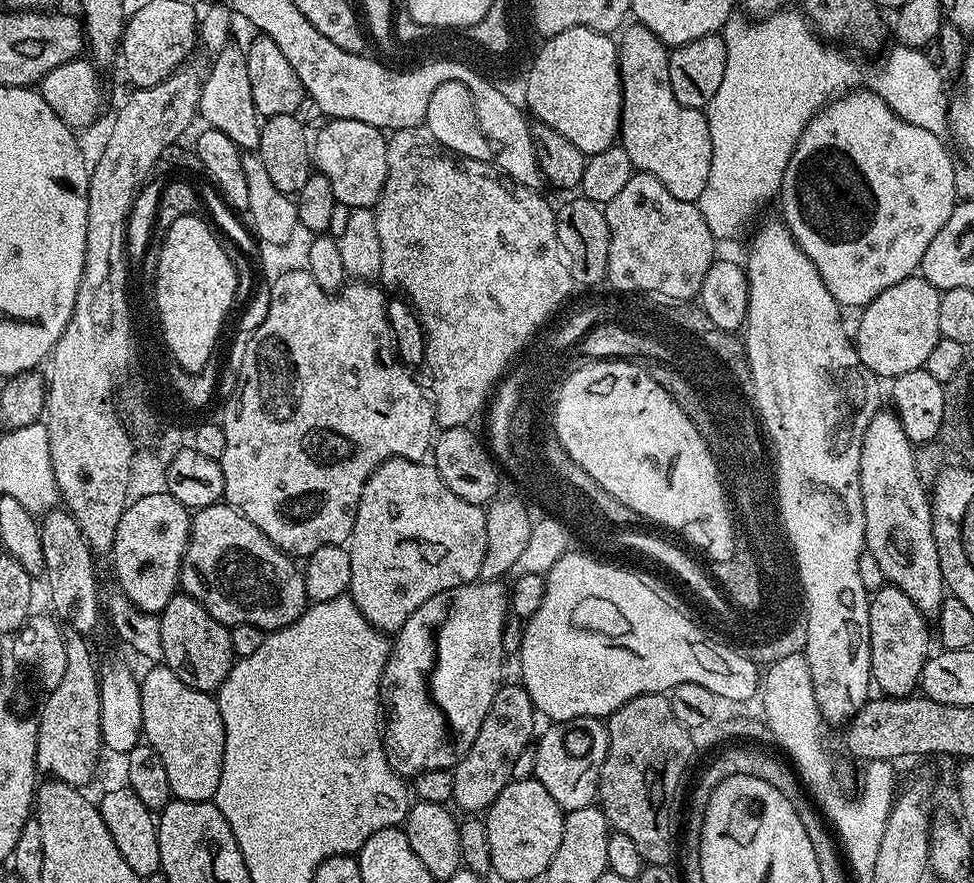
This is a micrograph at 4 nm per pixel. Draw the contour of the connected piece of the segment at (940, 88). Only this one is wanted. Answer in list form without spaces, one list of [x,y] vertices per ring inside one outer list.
[[[781,10],[773,12],[770,16],[763,18],[747,18],[743,20],[740,14],[734,14],[727,22],[724,23],[722,35],[726,42],[726,75],[722,77],[722,82],[718,85],[718,91],[715,92],[714,98],[708,103],[706,115],[708,117],[708,125],[710,126],[710,146],[712,153],[710,154],[710,178],[706,178],[706,190],[702,190],[698,207],[702,218],[706,218],[706,226],[710,226],[712,235],[716,237],[717,241],[724,242],[724,240],[732,240],[735,236],[740,236],[748,227],[753,227],[752,219],[760,212],[760,207],[767,202],[768,199],[775,197],[779,193],[784,175],[786,174],[786,166],[790,162],[790,158],[794,154],[794,150],[798,146],[798,138],[802,138],[802,134],[806,130],[806,126],[816,115],[817,111],[824,107],[825,104],[841,97],[849,90],[859,89],[861,86],[867,85],[871,91],[876,95],[881,96],[882,99],[889,104],[898,114],[898,118],[902,118],[907,124],[914,126],[922,126],[922,130],[930,130],[935,136],[943,137],[949,131],[948,127],[948,106],[950,103],[949,93],[944,93],[944,79],[945,73],[934,63],[930,62],[924,50],[918,48],[906,48],[903,46],[889,47],[883,53],[884,60],[880,60],[876,64],[876,68],[872,68],[867,72],[858,61],[852,56],[847,56],[840,48],[835,48],[835,43],[828,42],[822,39],[821,33],[813,28],[808,22],[807,16],[803,11],[796,10],[796,12],[788,12],[789,10]]]

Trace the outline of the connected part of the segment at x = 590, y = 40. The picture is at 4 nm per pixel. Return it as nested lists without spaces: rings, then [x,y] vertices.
[[[593,28],[562,30],[562,34],[547,37],[537,47],[536,57],[526,75],[527,111],[533,117],[536,115],[539,123],[550,126],[550,130],[558,130],[562,138],[574,142],[574,146],[578,146],[585,157],[613,147],[620,135],[620,107],[624,94],[620,90],[620,53],[617,41],[612,39],[611,35],[596,32]]]

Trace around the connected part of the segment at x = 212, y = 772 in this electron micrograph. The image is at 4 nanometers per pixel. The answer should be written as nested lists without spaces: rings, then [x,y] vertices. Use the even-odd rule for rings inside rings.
[[[152,666],[139,681],[141,690],[141,726],[143,739],[154,750],[158,750],[158,758],[166,766],[166,774],[170,778],[170,790],[173,797],[186,802],[202,802],[212,800],[218,790],[218,778],[222,774],[224,761],[224,743],[226,734],[222,726],[222,710],[218,710],[215,695],[198,690],[194,686],[186,686],[174,670],[167,666]]]

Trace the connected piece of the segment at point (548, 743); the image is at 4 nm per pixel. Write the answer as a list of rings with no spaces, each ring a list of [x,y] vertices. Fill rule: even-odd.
[[[591,716],[552,722],[547,727],[548,729],[541,736],[539,733],[534,744],[534,752],[536,748],[534,764],[548,766],[546,791],[550,793],[550,798],[554,798],[554,802],[558,802],[558,806],[565,812],[589,807],[597,795],[602,762],[606,758],[607,727],[602,726],[599,719]]]

